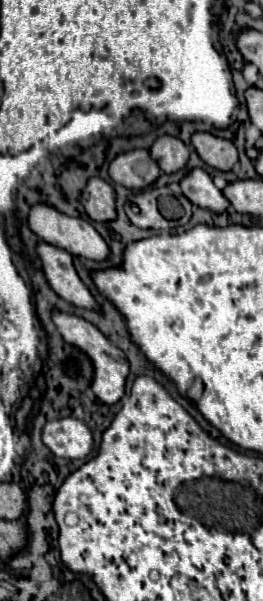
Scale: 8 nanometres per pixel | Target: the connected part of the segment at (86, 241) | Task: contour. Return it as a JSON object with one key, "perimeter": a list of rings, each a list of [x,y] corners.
{"perimeter":[[[34,204],[28,214],[28,226],[38,238],[64,248],[70,254],[92,260],[104,260],[108,256],[106,242],[90,222],[66,216],[50,204]]]}

